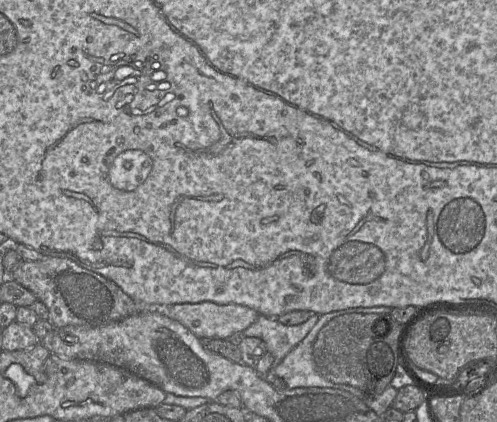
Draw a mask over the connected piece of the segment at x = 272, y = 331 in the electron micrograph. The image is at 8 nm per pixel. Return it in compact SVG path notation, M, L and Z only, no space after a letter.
M312 313L308 320L294 326L284 325L276 318L259 315L240 336L257 337L263 340L276 366L307 336L318 322L320 315L322 314Z

